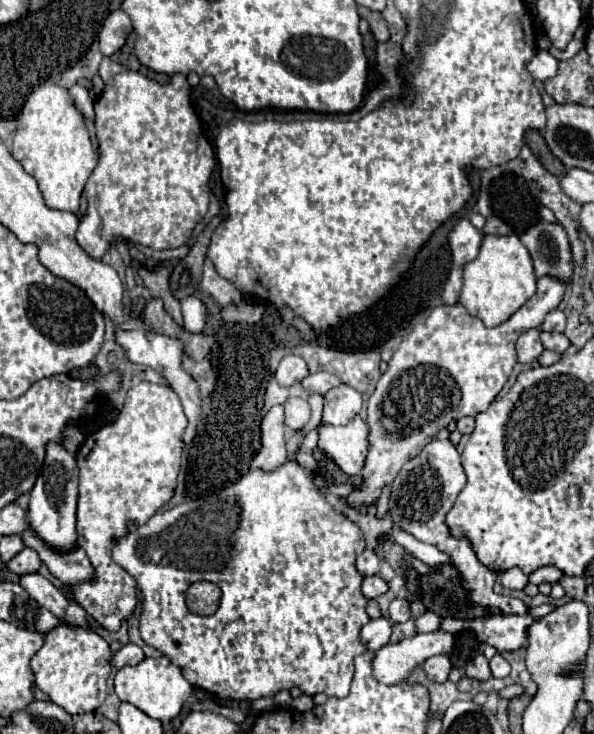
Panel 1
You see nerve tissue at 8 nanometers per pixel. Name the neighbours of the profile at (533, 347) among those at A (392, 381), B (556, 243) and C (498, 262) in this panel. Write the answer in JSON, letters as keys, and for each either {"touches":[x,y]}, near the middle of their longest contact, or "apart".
{"A":{"touches":[518,336]},"B":"apart","C":"apart"}

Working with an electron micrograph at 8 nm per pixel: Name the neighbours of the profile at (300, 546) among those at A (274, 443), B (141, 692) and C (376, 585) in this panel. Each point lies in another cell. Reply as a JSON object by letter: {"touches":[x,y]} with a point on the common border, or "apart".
{"A":{"touches":[273,469]},"B":{"touches":[178,667]},"C":{"touches":[360,589]}}

